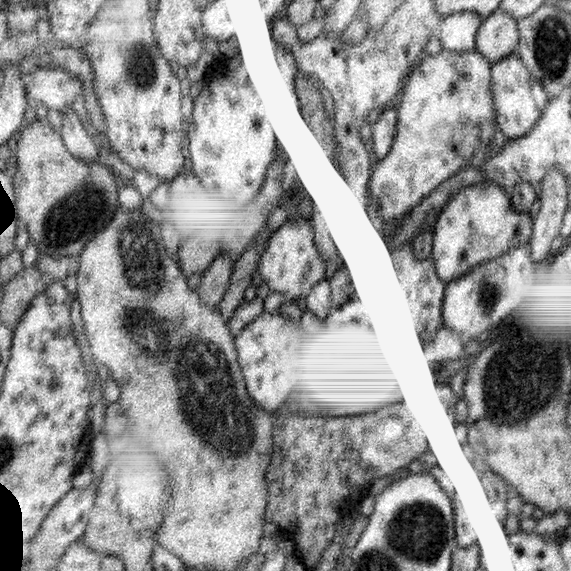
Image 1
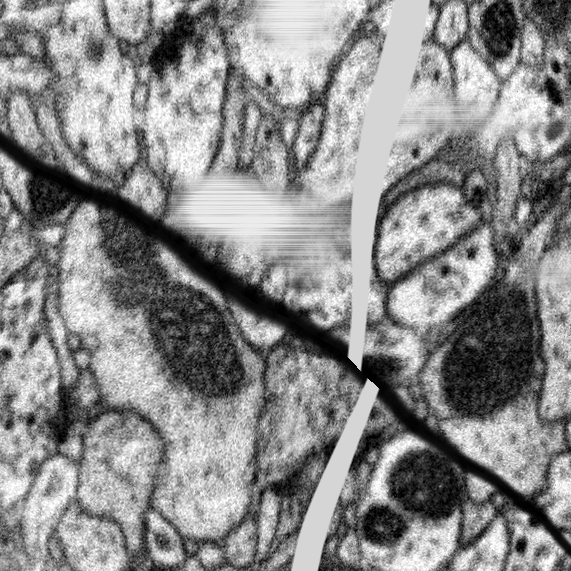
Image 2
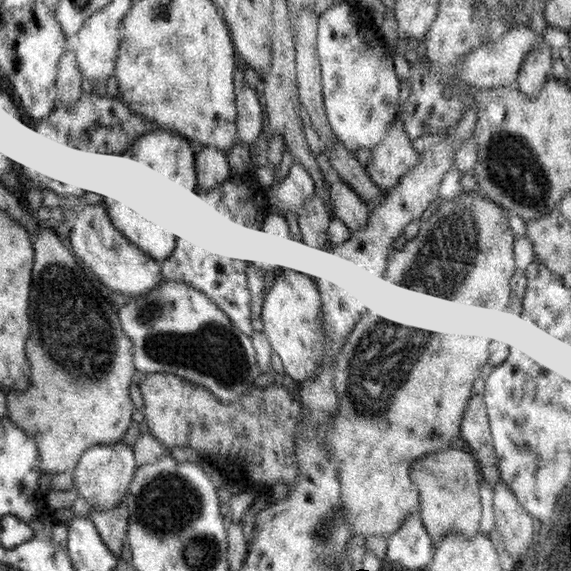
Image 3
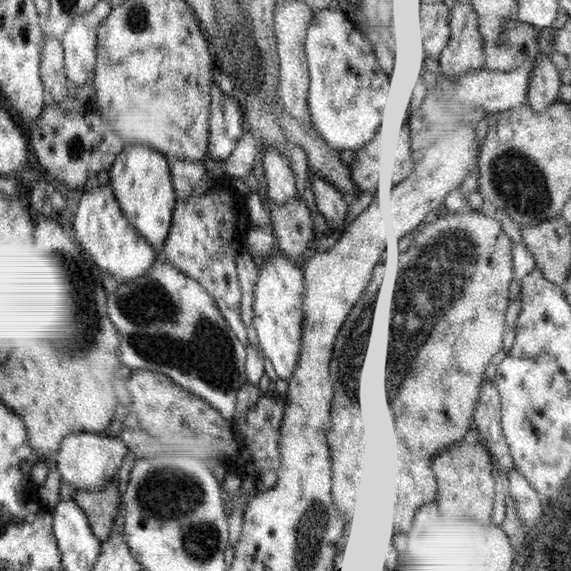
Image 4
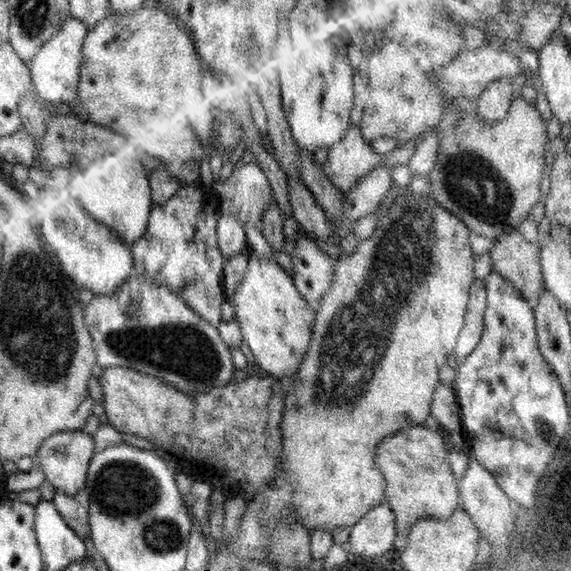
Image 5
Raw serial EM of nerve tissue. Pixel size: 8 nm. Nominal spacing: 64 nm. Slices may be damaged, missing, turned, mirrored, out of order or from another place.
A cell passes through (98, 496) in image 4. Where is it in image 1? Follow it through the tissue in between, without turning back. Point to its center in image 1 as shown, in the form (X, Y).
(466, 562)

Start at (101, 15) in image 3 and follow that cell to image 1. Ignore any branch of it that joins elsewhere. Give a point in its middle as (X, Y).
(521, 100)

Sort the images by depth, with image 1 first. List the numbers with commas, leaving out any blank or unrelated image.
1, 2, 5, 3, 4

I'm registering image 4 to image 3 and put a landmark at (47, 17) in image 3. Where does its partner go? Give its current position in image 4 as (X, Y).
(36, 26)

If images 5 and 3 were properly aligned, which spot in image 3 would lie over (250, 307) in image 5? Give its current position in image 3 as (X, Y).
(281, 321)

